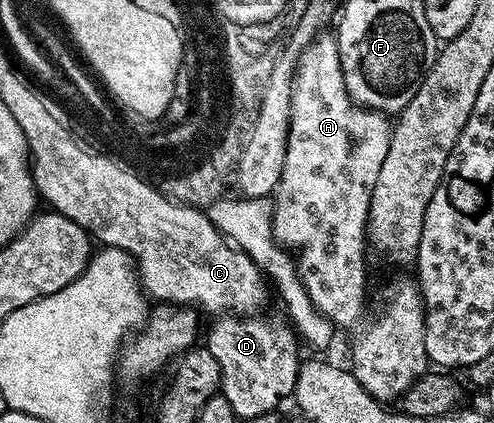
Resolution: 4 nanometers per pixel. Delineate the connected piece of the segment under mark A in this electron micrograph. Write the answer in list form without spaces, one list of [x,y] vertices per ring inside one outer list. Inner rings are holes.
[[[323,33],[316,38],[314,43],[307,47],[307,50],[299,56],[299,61],[295,69],[295,77],[291,88],[291,128],[287,134],[287,156],[285,165],[281,169],[279,186],[273,192],[273,210],[271,213],[271,233],[275,236],[275,242],[280,245],[296,243],[303,247],[299,251],[299,263],[297,262],[297,274],[303,280],[303,287],[307,291],[307,296],[311,298],[311,303],[324,317],[336,328],[347,331],[351,338],[351,363],[349,370],[352,375],[361,381],[363,388],[368,391],[374,399],[379,400],[384,405],[391,405],[394,401],[402,400],[403,395],[414,385],[417,380],[423,378],[429,371],[429,360],[425,341],[427,340],[427,322],[423,319],[423,297],[419,294],[419,288],[414,282],[407,279],[399,279],[387,291],[387,300],[383,303],[383,312],[380,315],[367,315],[367,255],[369,256],[369,244],[367,242],[367,218],[371,208],[371,194],[373,185],[377,185],[377,173],[381,173],[381,165],[385,162],[385,153],[389,149],[391,140],[392,124],[388,116],[382,111],[368,111],[366,107],[360,107],[354,103],[351,95],[345,89],[343,80],[343,70],[339,60],[339,45],[334,34]]]

